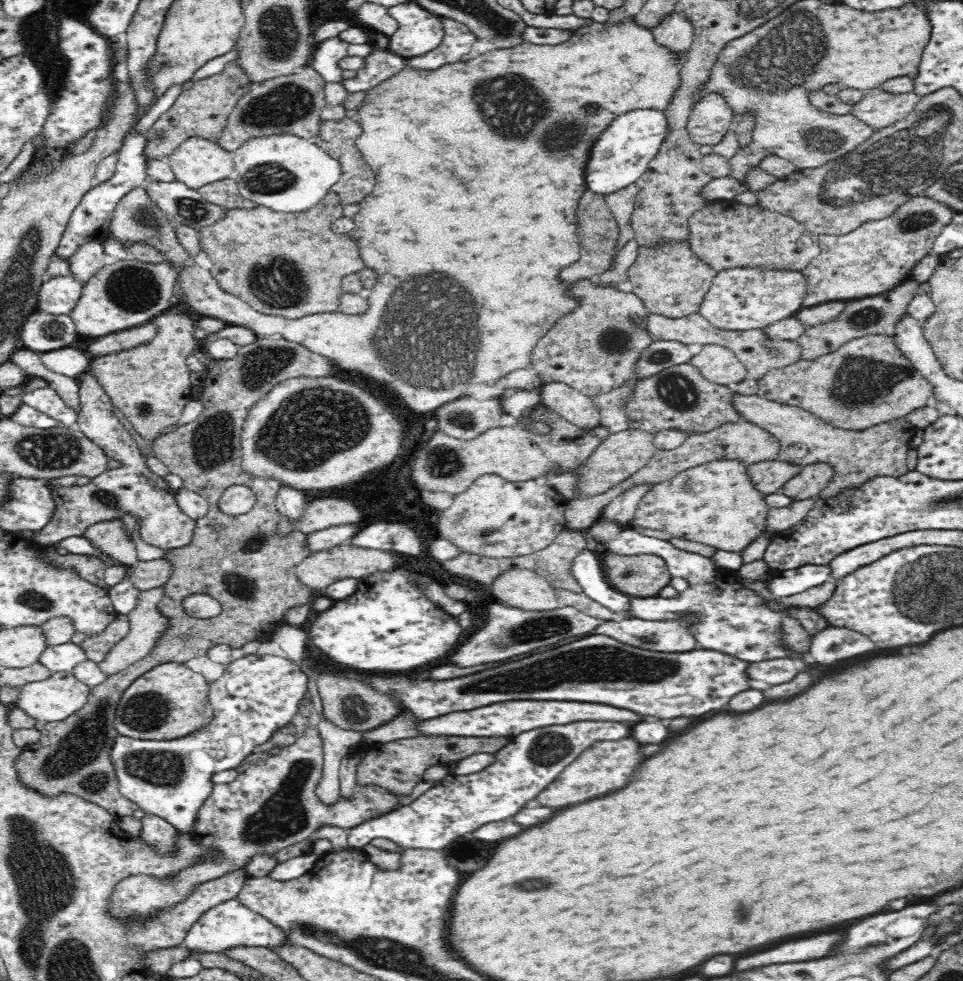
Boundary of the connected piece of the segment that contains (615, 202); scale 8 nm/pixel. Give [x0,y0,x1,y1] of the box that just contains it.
[605,184,638,251]

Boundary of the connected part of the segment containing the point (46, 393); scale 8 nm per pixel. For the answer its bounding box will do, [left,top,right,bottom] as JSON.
[22,387,78,426]

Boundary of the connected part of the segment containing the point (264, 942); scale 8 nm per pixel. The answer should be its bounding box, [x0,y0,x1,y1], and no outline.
[182,896,287,953]

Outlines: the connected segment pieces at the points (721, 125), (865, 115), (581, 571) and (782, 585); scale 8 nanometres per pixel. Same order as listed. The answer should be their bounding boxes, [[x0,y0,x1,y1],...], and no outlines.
[[687,93,734,146],[850,86,921,130],[572,546,631,619],[765,565,830,599]]

